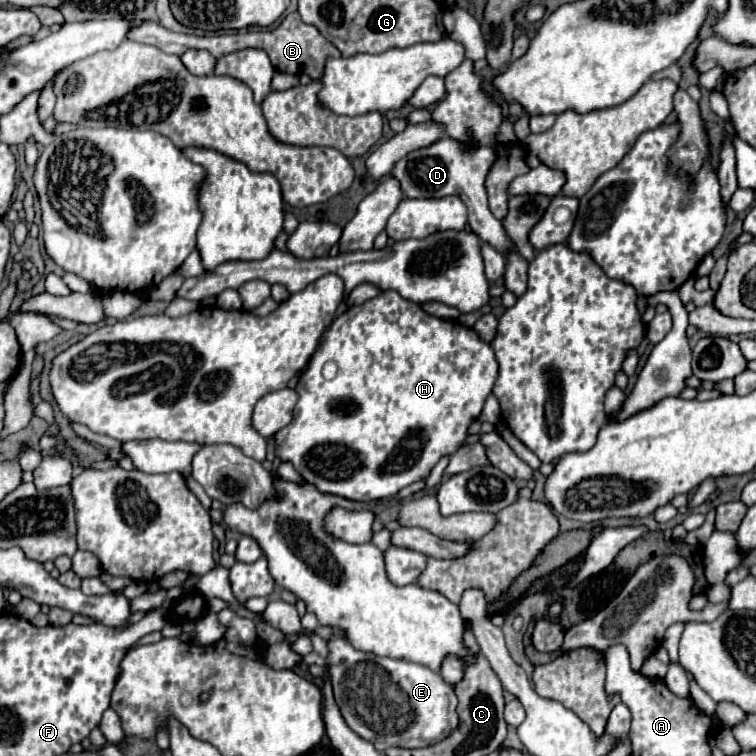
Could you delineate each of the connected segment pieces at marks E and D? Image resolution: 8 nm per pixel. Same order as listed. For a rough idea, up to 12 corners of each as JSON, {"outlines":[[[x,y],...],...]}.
{"outlines":[[[358,651],[326,667],[346,725],[378,751],[434,745],[458,699],[426,665]],[[452,137],[408,153],[392,175],[406,197],[458,195],[474,233],[500,253],[512,241],[488,209],[496,143]]]}

